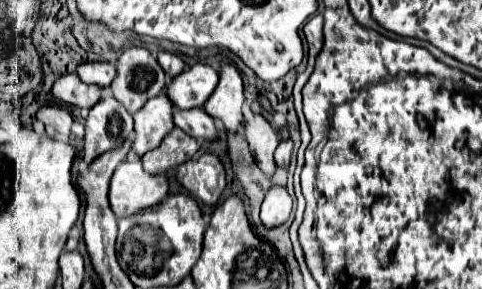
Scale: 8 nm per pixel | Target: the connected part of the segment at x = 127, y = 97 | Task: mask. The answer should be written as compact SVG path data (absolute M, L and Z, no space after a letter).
M129 46L117 60L117 76L111 84L113 96L135 114L149 98L165 88L165 72L151 52L143 46Z

